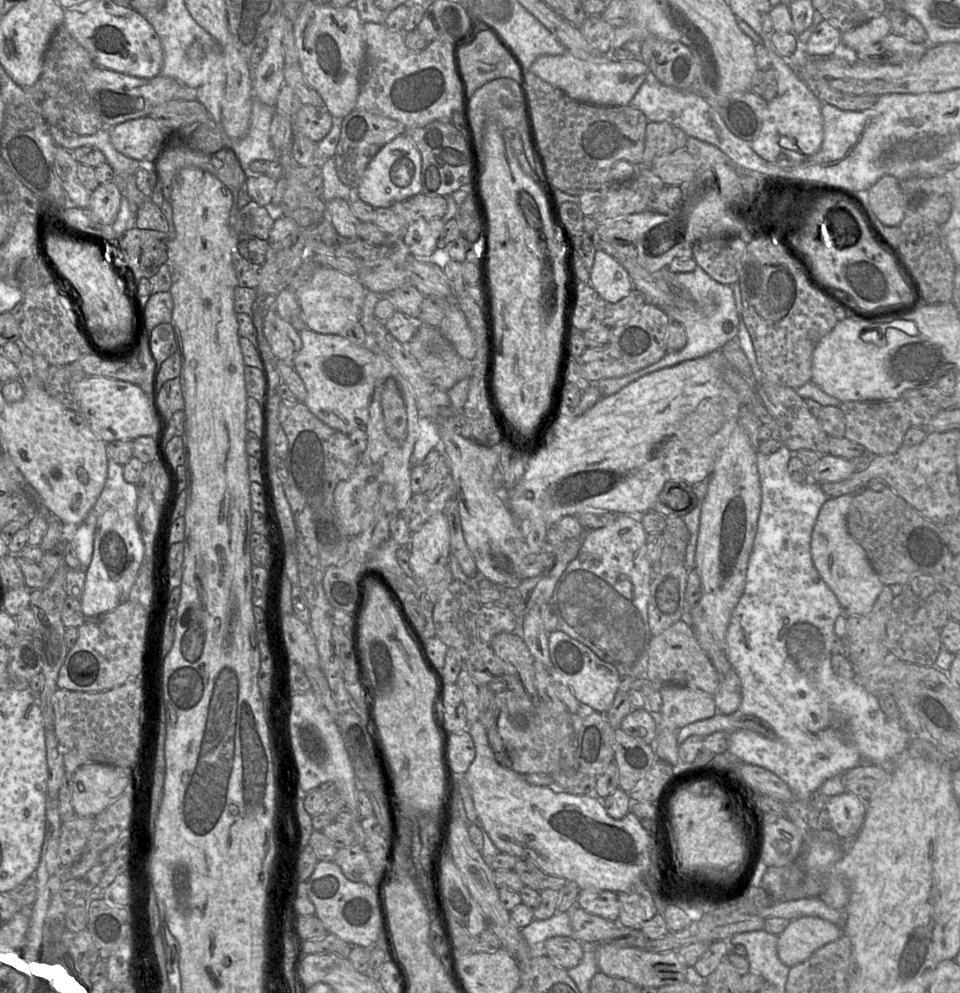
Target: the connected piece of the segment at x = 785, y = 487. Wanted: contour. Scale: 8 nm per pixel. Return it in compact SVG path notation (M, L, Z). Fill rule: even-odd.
M744 407L739 415L739 424L743 427L744 431L748 435L752 447L756 450L757 469L761 484L761 507L758 518L757 533L747 568L746 582L743 592L732 611L725 641L725 654L741 683L742 702L738 711L731 715L717 713L709 719L693 722L680 728L677 733L677 740L678 743L681 744L688 737L693 735L708 736L719 731L729 732L728 752L741 762L765 768L783 780L792 790L795 800L808 806L807 822L812 831L818 832L823 829L819 825L819 812L812 810L809 806L810 798L819 791L823 782L832 777L841 776L844 772L861 764L875 764L878 766L892 765L904 752L912 736L908 733L908 730L901 728L896 721L888 718L884 714L880 708L877 697L868 692L857 679L846 680L836 675L832 669L831 656L833 654L833 642L837 638L835 632L835 621L839 616L846 614L843 613L842 607L833 591L823 581L816 570L813 564L810 548L811 535L816 518L820 508L830 497L821 489L820 484L815 483L814 481L809 480L808 482L800 483L792 479L788 472L788 463L794 454L789 448L782 446L778 451L769 455L758 452L758 444L760 442L758 432L759 427L762 424L753 413ZM746 715L754 715L769 724L770 728L775 733L776 738L766 738L750 730L738 729L738 718L744 718Z

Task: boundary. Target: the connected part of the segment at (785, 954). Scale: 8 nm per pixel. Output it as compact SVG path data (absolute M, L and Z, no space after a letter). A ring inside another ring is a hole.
M804 916L794 920L778 935L777 953L780 961L791 968L809 959L821 947L836 941L842 935L840 928L824 919Z

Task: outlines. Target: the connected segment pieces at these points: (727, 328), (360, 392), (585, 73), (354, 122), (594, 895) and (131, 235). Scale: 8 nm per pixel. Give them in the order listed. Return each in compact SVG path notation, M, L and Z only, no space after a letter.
M698 266L692 272L674 274L680 284L681 294L679 294L675 305L665 307L663 310L671 320L684 326L687 334L685 347L679 351L668 351L658 362L637 372L599 380L597 385L602 396L615 394L640 377L654 371L672 367L681 362L697 359L720 350L727 342L736 338L741 318L732 287L714 280Z
M305 328L299 335L302 348L291 364L306 387L303 403L326 425L347 435L356 429L365 429L375 383L382 369L377 354L340 334L322 334Z
M568 51L562 55L538 57L528 71L561 89L572 99L597 106L630 105L641 85L651 74L642 59L617 61L610 57L610 54L605 54L605 56L593 56L592 60L583 60Z
M356 108L343 117L339 142L333 157L341 181L356 190L367 166L376 154L393 139L404 134L406 129L399 121Z
M583 889L580 891L577 906L591 914L618 922L620 907L618 893L610 890Z
M134 227L117 239L124 259L137 279L151 278L167 262L170 233Z

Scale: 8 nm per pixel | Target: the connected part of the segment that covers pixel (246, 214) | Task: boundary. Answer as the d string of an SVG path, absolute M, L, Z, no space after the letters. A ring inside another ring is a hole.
M254 200L250 201L243 208L237 210L235 203L232 210L232 229L237 233L246 233L255 236L261 240L268 240L275 219L270 215L269 211Z

